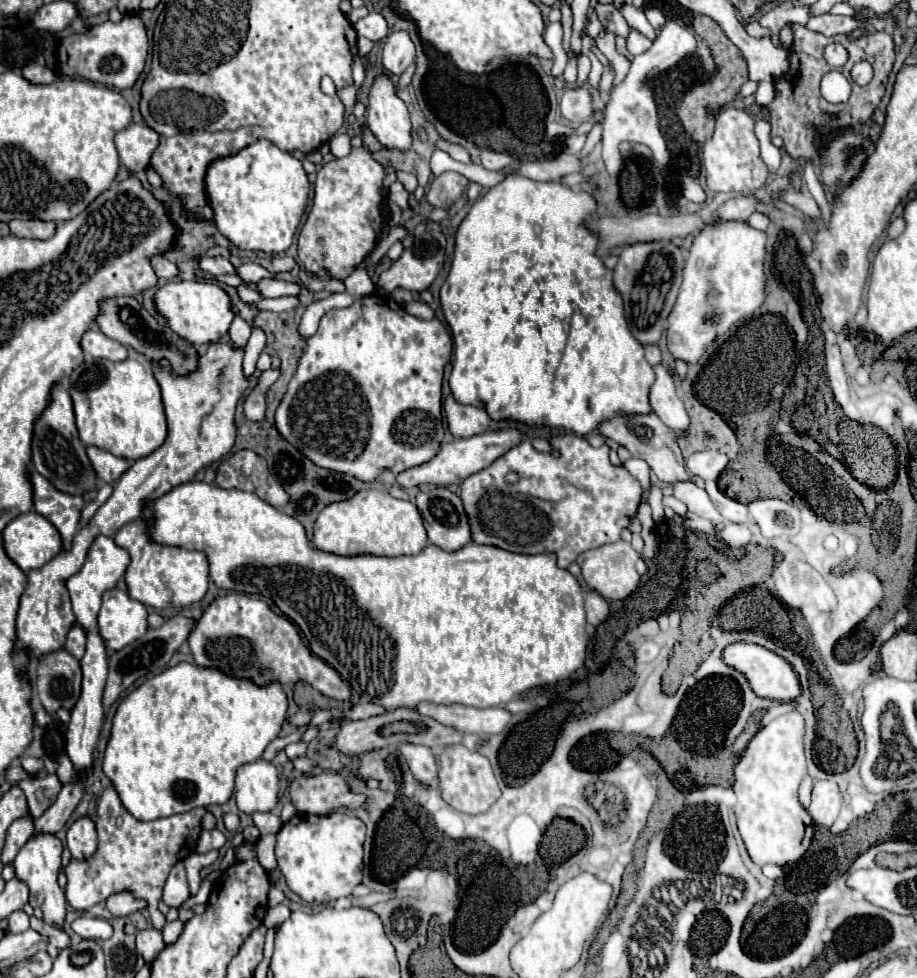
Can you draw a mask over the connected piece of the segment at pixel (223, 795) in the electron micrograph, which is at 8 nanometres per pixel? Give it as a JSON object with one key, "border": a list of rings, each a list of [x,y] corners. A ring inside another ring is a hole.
{"border":[[[179,663],[175,667],[169,667],[155,677],[141,683],[137,689],[133,689],[127,697],[121,699],[111,727],[111,737],[105,747],[105,759],[103,759],[103,773],[111,779],[123,807],[139,821],[153,821],[159,817],[169,817],[175,813],[187,813],[197,807],[209,807],[209,805],[223,805],[233,795],[233,783],[235,783],[235,771],[245,765],[257,761],[265,747],[279,735],[281,725],[285,723],[287,715],[287,697],[283,693],[283,687],[279,683],[273,683],[273,687],[253,687],[253,683],[241,683],[241,679],[229,679],[227,675],[221,675],[221,671],[201,671],[201,667],[191,663]]]}

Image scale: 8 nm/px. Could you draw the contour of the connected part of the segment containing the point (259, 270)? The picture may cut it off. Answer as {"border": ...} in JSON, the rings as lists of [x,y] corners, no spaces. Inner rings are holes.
{"border":[[[255,263],[239,265],[239,267],[235,267],[235,273],[237,273],[237,277],[241,277],[247,283],[257,283],[261,277],[271,277],[271,273],[267,269],[263,269],[261,265],[255,265]]]}

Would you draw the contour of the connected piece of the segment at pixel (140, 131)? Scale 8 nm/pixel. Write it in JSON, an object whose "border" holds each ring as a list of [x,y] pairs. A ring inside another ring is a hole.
{"border":[[[131,123],[127,129],[115,135],[115,145],[119,159],[127,167],[127,171],[137,173],[149,167],[149,159],[159,145],[159,135],[145,125]]]}

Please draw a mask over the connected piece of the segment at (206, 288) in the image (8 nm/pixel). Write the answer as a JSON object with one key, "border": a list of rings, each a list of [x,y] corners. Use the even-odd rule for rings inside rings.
{"border":[[[169,281],[153,295],[153,307],[161,317],[167,319],[171,331],[191,345],[217,343],[233,321],[229,295],[217,283],[209,281]]]}

